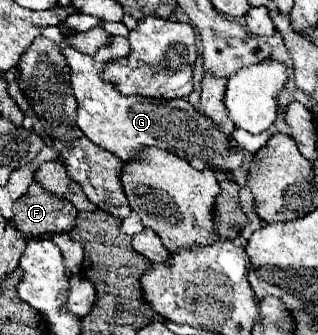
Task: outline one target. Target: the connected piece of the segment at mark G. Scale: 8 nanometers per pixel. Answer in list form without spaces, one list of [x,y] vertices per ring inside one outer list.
[[[49,25],[41,31],[43,37],[53,39],[61,49],[71,75],[71,87],[77,99],[77,121],[79,129],[85,133],[89,141],[95,145],[115,153],[121,161],[127,161],[135,155],[135,151],[143,145],[155,145],[167,149],[183,159],[187,159],[195,169],[215,169],[215,171],[231,171],[241,165],[241,153],[235,147],[227,147],[229,139],[219,133],[201,113],[197,113],[187,99],[147,99],[147,97],[125,97],[111,83],[99,77],[99,69],[103,61],[111,57],[123,57],[129,53],[127,37],[111,37],[105,45],[97,49],[95,55],[87,55],[77,51],[67,43],[67,35],[59,25]]]

